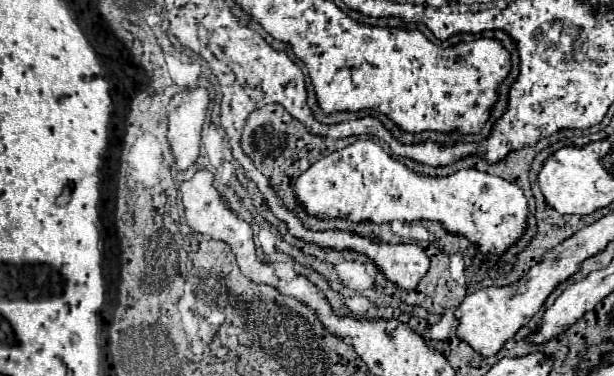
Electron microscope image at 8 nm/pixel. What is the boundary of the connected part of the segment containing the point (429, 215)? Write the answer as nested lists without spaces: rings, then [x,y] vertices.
[[[359,139],[313,163],[295,183],[299,203],[317,217],[347,217],[355,223],[369,219],[387,221],[421,221],[435,219],[451,233],[465,235],[477,243],[487,257],[487,265],[495,265],[495,257],[511,247],[527,225],[527,199],[511,181],[477,171],[461,169],[445,177],[417,173],[393,159],[379,143]]]

